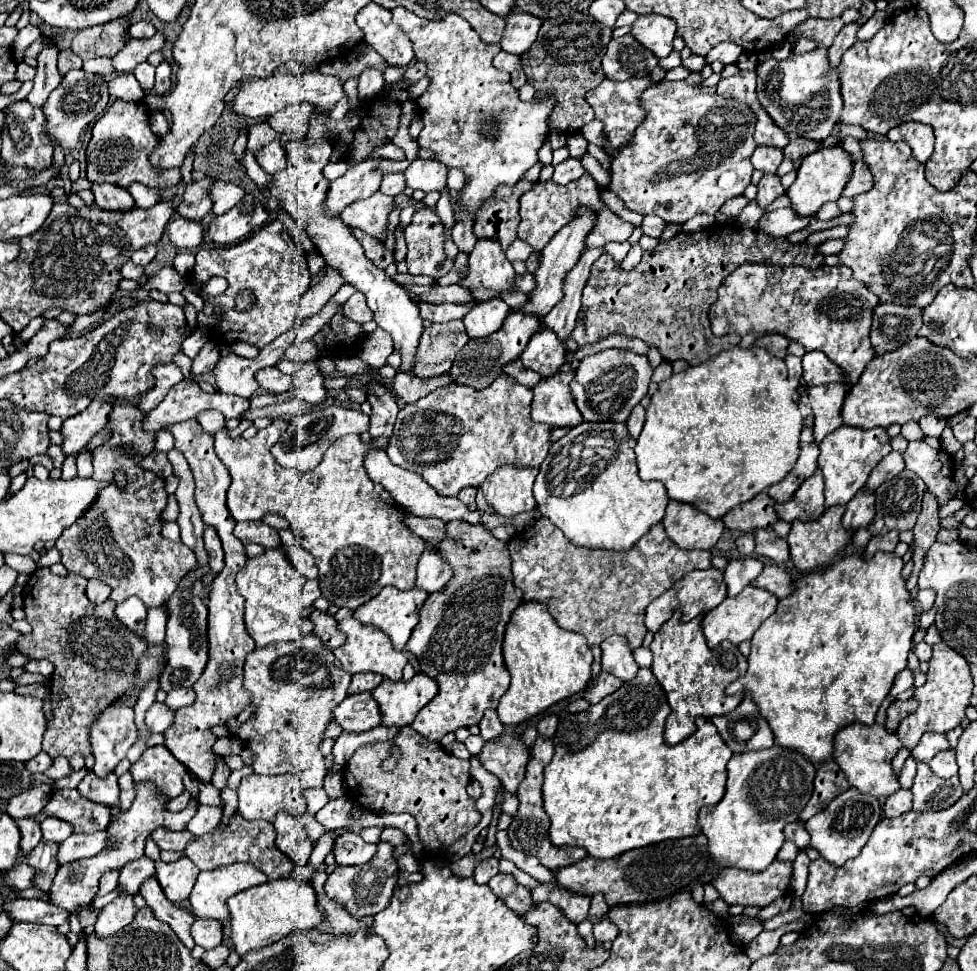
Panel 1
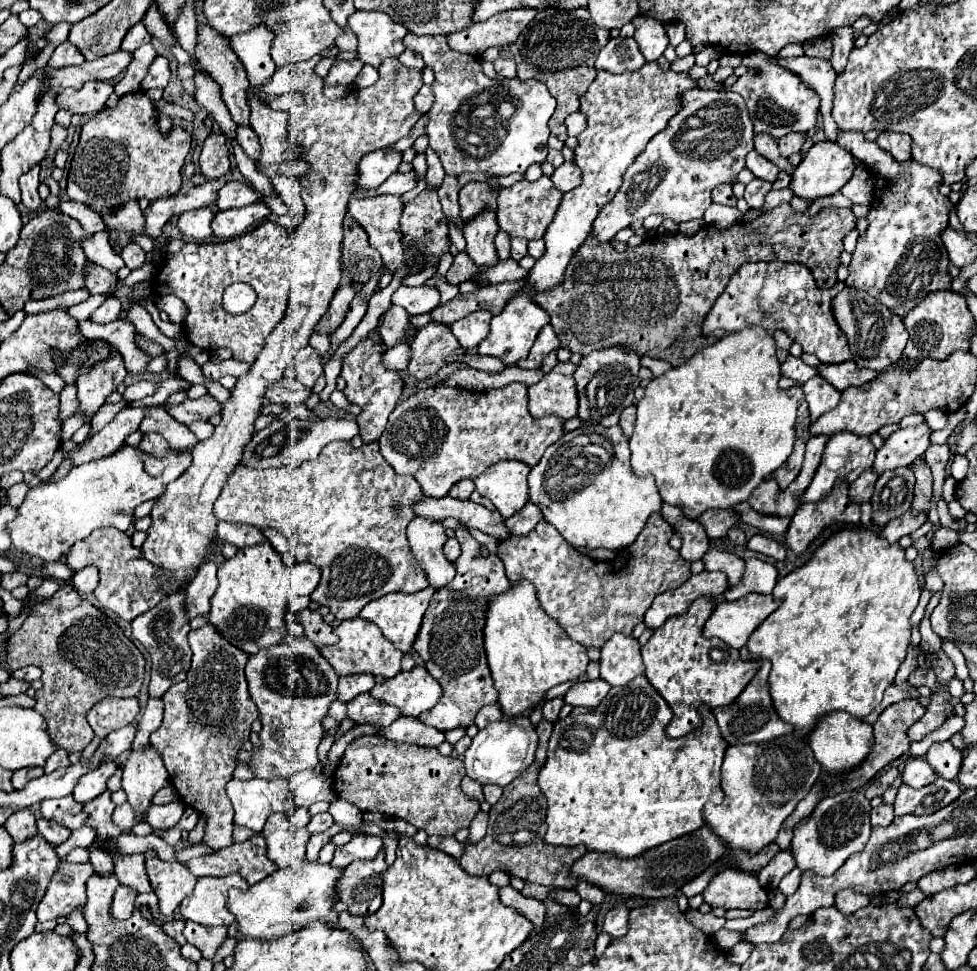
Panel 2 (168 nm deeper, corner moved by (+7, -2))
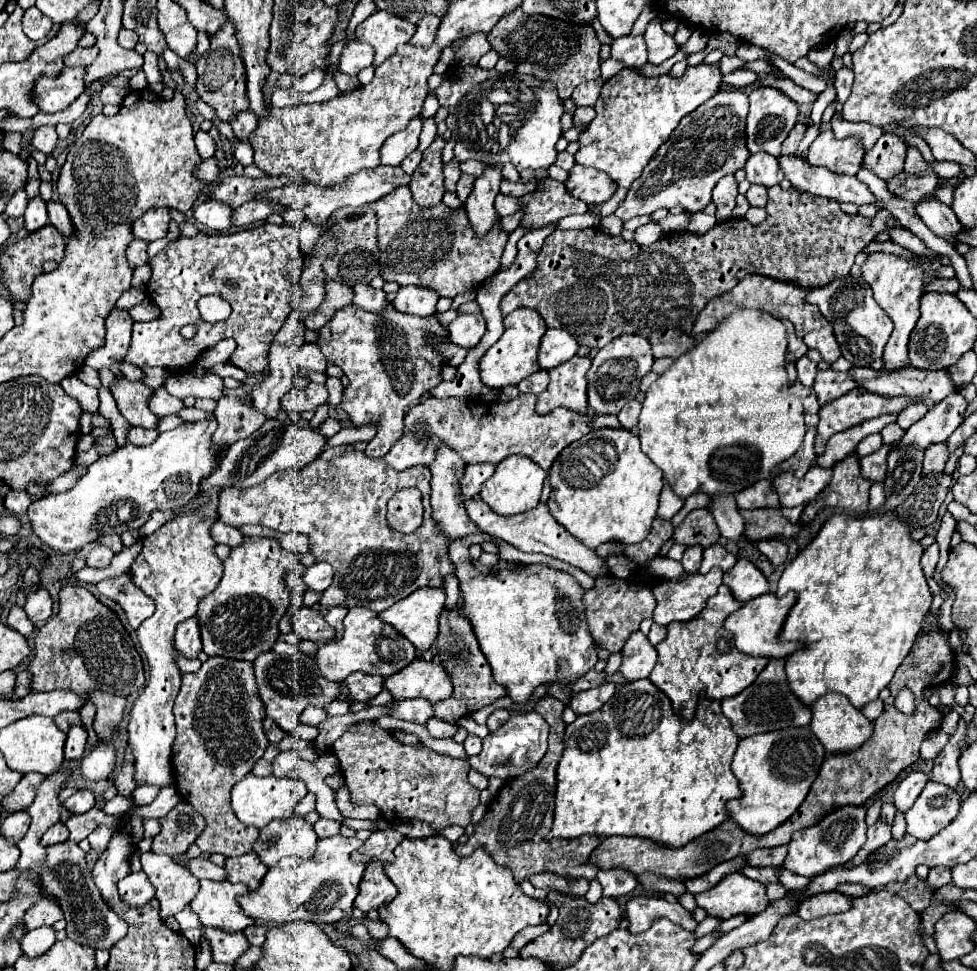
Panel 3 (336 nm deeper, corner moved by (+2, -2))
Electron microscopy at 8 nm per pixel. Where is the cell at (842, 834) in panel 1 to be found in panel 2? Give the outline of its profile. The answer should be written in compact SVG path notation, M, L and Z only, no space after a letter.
M863 789L841 791L837 795L821 799L813 815L801 819L801 823L797 823L795 827L791 853L797 861L797 867L801 871L811 869L819 875L833 875L847 861L849 855L863 851L871 833L869 811L871 811L871 803L865 797Z

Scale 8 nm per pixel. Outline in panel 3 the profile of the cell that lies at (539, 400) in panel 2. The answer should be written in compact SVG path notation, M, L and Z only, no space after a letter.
M578 355L550 369L548 389L538 395L536 411L540 415L546 415L556 407L572 407L574 411L586 411L588 409L588 399L586 399L588 369L590 369L590 357L578 357Z

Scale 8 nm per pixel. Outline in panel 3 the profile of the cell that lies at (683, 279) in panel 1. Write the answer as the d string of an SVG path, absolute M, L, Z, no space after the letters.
M774 185L768 189L768 202L765 207L767 211L767 217L760 223L760 225L750 225L746 219L728 219L728 221L722 221L722 223L716 223L708 233L704 235L696 235L696 233L672 233L672 241L668 237L662 237L658 239L656 243L652 245L638 245L636 241L624 241L622 237L612 237L600 229L582 229L582 231L560 231L556 229L546 241L544 241L544 247L540 249L538 257L536 257L536 269L526 275L522 281L518 281L510 293L506 293L502 297L502 303L500 303L500 309L502 309L502 315L508 315L512 313L514 309L520 309L520 307L528 307L528 309L534 309L542 315L542 319L546 321L548 327L562 327L566 329L572 337L576 337L576 341L580 345L586 345L586 347L592 347L592 349L600 349L604 347L606 343L610 343L614 337L622 335L622 333L636 333L636 335L644 335L650 345L652 345L652 351L656 357L672 357L672 359L678 359L680 355L684 355L688 349L690 349L690 331L692 331L692 325L698 317L698 313L704 309L704 305L730 291L738 281L742 281L746 275L750 273L756 273L756 275L764 275L764 277L772 277L776 281L788 281L788 283L794 283L798 287L814 287L814 283L830 283L830 279L836 279L836 277L846 277L850 273L850 267L854 265L854 257L864 249L868 247L880 233L886 233L888 229L892 227L902 227L896 217L886 211L886 209L880 209L872 219L866 219L862 215L856 215L856 217L848 217L838 203L830 203L830 199L818 199L814 195L806 195L806 193L800 193L800 191L794 191L794 189L788 189L784 191L780 185Z

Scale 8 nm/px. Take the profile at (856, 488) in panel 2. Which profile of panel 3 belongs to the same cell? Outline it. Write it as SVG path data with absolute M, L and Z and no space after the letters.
M882 445L878 451L866 455L860 459L860 465L862 465L862 475L870 481L884 481L884 475L886 475L886 457L888 457L888 451L890 447L888 445Z

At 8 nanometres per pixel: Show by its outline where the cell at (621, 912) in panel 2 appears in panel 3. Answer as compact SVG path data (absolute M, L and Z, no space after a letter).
M634 897L626 903L626 917L630 921L632 933L646 931L656 919L670 919L686 931L696 929L696 921L690 911L686 911L680 903L668 903L662 897Z

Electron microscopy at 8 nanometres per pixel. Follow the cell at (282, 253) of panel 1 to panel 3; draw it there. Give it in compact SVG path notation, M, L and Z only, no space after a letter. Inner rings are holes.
M258 225L240 233L228 233L228 235L204 235L198 233L194 237L178 237L172 239L156 257L150 259L150 269L152 277L146 285L146 293L150 299L158 305L160 317L148 323L134 323L132 327L132 341L128 347L128 353L124 357L126 363L132 363L136 367L162 367L168 371L190 371L196 359L210 347L214 347L218 341L232 337L236 341L236 349L230 355L230 363L240 367L246 373L262 373L268 367L268 349L282 327L286 315L290 313L296 305L300 305L302 311L302 295L304 291L296 289L300 280L300 269L302 269L302 255L298 249L298 229L290 225ZM226 277L234 277L240 287L228 287ZM204 295L220 295L226 299L232 307L232 313L228 319L218 321L218 323L208 323L200 317L200 311L196 307L198 299ZM186 321L192 321L198 327L198 335L188 341L180 335L180 325L186 325Z

